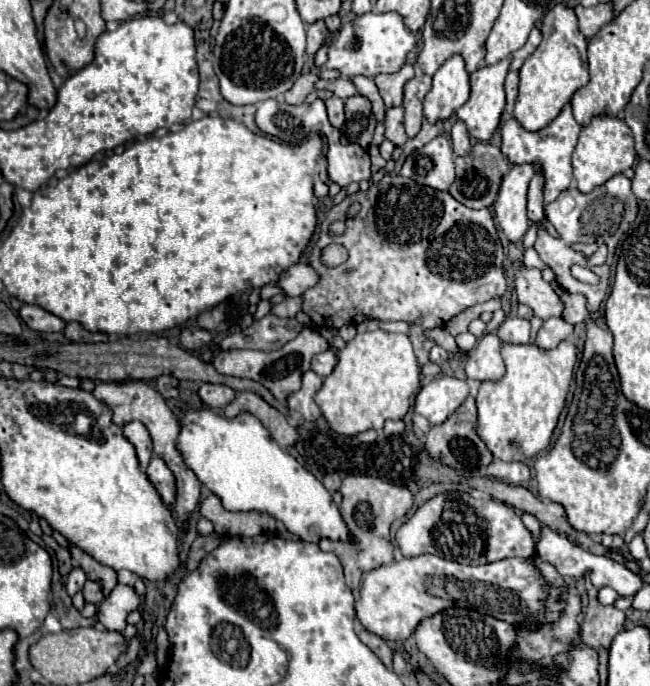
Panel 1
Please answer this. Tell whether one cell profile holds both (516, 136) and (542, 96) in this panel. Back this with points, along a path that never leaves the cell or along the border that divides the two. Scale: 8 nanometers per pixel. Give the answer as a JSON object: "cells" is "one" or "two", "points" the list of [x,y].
{"cells":"two","points":[[511,116],[526,131],[536,132],[547,127],[558,117],[566,105],[571,104]]}

